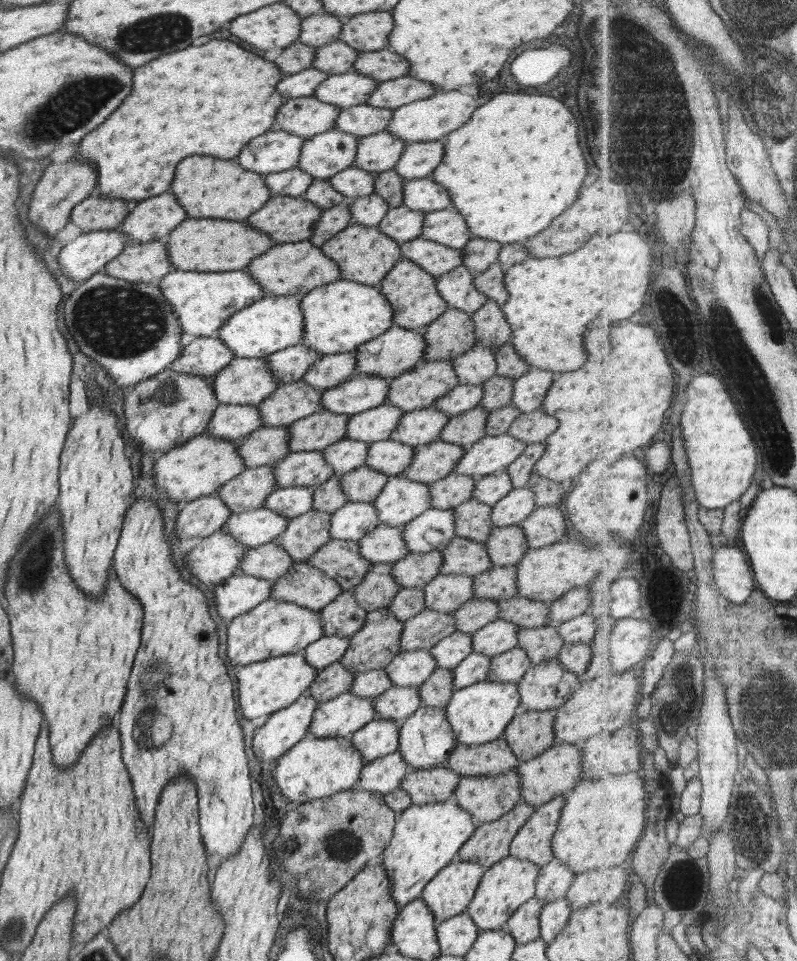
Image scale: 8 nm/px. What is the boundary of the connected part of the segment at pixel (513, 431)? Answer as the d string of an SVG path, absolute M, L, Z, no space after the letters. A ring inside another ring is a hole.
M540 408L532 412L520 413L507 434L526 445L532 445L545 442L548 436L558 429L558 424L554 416L546 414Z

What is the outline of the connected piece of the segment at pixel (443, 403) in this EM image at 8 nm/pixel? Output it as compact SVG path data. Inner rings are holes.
M458 385L454 390L450 390L444 398L436 400L433 406L451 417L479 407L482 396L484 396L484 391L480 385Z

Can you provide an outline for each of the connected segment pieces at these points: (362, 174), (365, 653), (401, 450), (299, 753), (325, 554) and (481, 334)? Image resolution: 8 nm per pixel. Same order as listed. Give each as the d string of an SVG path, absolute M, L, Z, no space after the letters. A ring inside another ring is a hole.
M350 166L346 170L338 172L329 178L329 183L340 194L351 200L368 196L374 190L374 181L376 173Z
M387 607L367 611L364 626L349 637L349 645L339 661L354 674L384 669L398 653L402 652L399 646L402 629L403 621L394 616Z
M391 438L369 443L365 465L389 476L400 475L414 456L414 446Z
M308 735L278 759L272 776L276 780L280 800L301 804L355 787L365 763L360 752L353 747L350 736L316 738Z
M330 539L324 546L321 546L314 554L305 558L307 564L315 566L321 570L328 578L333 578L342 588L342 590L352 590L357 584L362 582L368 569L374 565L361 557L359 553L359 544L357 541L345 541Z
M486 301L477 311L470 314L475 330L476 344L495 348L511 340L512 329L505 319L501 305Z

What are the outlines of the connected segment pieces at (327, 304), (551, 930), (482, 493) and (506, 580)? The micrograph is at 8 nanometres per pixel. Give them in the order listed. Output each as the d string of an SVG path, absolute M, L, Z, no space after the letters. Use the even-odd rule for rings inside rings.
M340 278L303 294L299 310L304 317L302 343L320 355L356 351L361 344L380 336L394 326L393 308L381 293L380 284L366 286Z
M564 897L544 905L540 914L539 938L549 945L562 932L572 912Z
M506 469L476 479L472 499L493 507L514 489Z
M517 565L493 566L473 579L473 598L497 601L517 594Z

